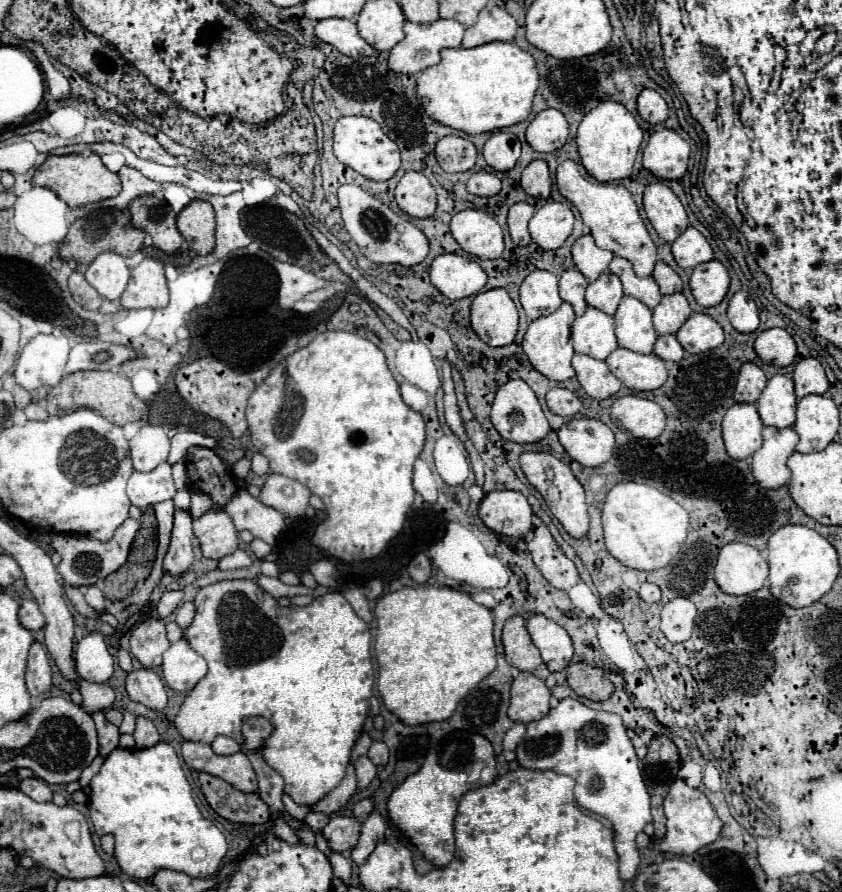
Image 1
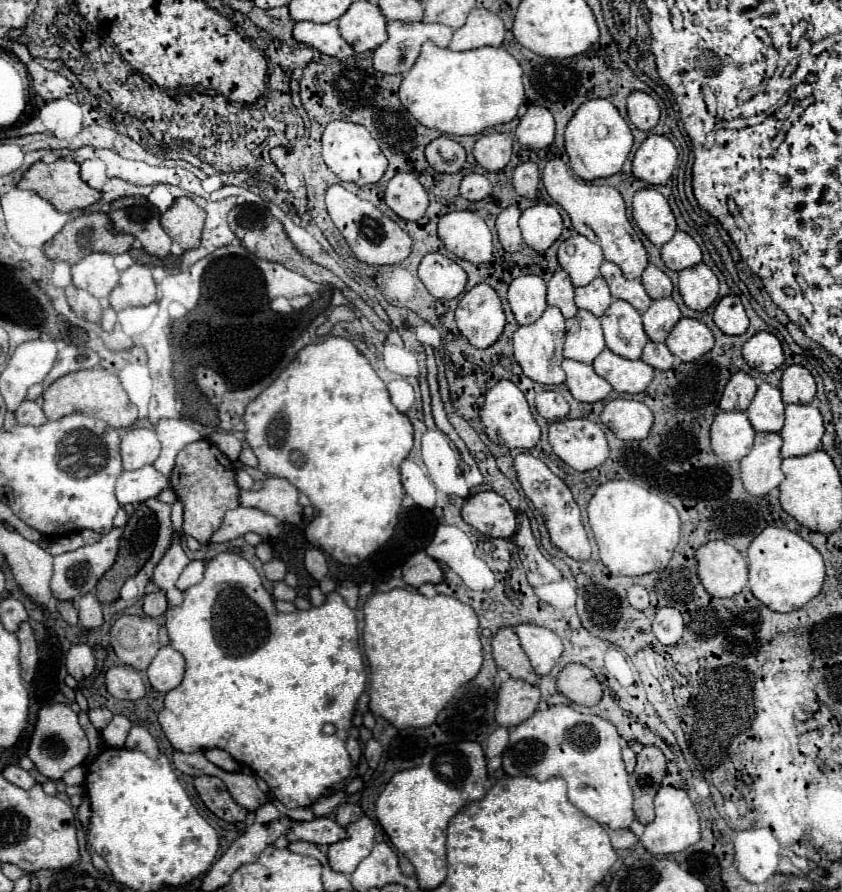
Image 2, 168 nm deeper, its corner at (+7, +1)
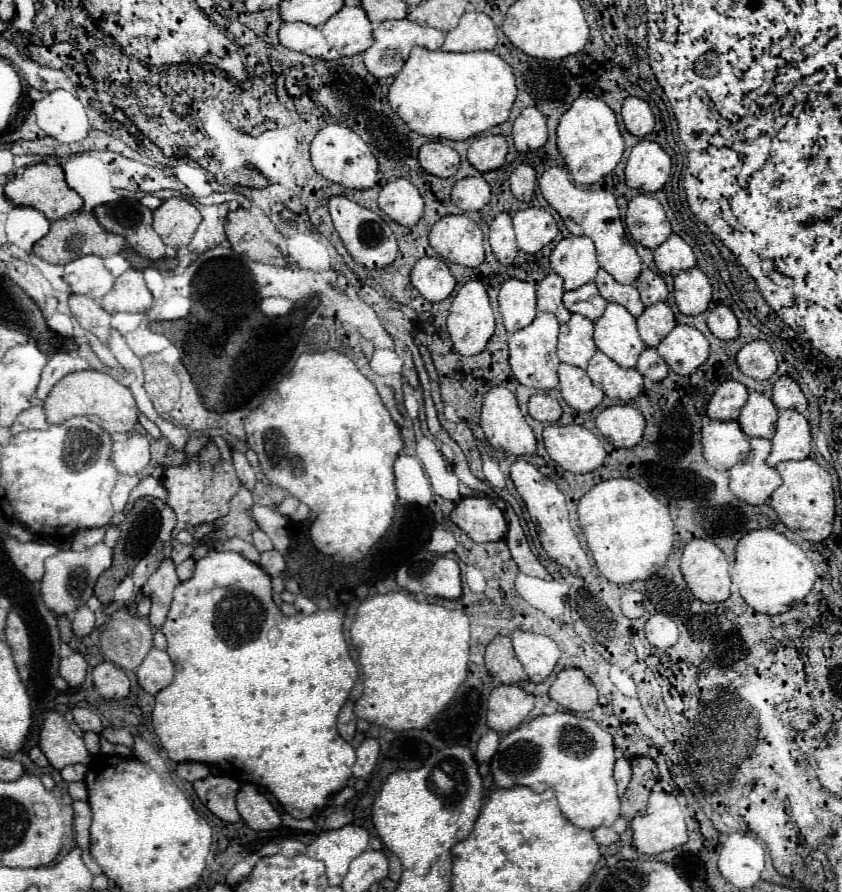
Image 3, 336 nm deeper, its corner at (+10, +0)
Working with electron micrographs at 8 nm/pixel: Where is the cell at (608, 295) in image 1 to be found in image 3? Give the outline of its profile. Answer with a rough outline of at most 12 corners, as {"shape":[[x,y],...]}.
{"shape":[[594,282],[564,292],[564,306],[596,322],[606,308]]}

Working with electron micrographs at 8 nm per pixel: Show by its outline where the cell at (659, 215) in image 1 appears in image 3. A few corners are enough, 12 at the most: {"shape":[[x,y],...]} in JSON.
{"shape":[[650,194],[628,202],[626,228],[638,244],[658,248],[672,234]]}

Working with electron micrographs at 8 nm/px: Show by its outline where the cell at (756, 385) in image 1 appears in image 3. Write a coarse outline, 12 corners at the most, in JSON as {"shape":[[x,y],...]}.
{"shape":[[722,382],[708,402],[712,420],[736,420],[748,388]]}

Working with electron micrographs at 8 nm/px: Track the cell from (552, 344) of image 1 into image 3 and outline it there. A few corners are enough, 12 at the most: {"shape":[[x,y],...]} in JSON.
{"shape":[[540,312],[508,334],[510,368],[528,388],[558,386],[558,320]]}

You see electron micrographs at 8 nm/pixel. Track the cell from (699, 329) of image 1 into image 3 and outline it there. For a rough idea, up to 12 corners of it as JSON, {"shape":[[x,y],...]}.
{"shape":[[692,326],[676,328],[658,354],[676,374],[708,358],[708,340]]}

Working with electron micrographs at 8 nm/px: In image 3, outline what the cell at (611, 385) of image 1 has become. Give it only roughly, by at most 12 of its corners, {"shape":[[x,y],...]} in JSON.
{"shape":[[560,364],[560,394],[578,412],[594,410],[604,392],[582,368]]}

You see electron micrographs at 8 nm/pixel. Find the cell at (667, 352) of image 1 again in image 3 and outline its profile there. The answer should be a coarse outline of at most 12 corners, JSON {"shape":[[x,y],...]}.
{"shape":[[654,348],[640,354],[636,370],[660,382],[668,374],[666,362]]}

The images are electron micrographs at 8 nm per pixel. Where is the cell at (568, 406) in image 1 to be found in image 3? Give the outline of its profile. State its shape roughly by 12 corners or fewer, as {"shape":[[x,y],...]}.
{"shape":[[550,394],[528,400],[528,414],[558,422],[562,408]]}

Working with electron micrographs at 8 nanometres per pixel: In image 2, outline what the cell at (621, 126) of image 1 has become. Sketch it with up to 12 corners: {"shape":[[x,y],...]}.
{"shape":[[585,101],[565,129],[577,177],[621,171],[633,135],[617,107]]}

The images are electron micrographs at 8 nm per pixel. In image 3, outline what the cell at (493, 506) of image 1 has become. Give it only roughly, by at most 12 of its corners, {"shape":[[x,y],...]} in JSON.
{"shape":[[462,498],[452,522],[474,542],[496,542],[508,524],[486,498]]}

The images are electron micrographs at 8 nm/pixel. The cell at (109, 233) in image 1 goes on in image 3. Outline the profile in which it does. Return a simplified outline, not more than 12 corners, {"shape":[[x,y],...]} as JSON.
{"shape":[[92,212],[52,222],[34,254],[52,264],[124,248]]}

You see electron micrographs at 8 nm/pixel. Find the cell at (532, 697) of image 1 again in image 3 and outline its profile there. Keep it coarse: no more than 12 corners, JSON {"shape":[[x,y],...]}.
{"shape":[[500,684],[488,698],[486,722],[498,734],[518,728],[534,696]]}

